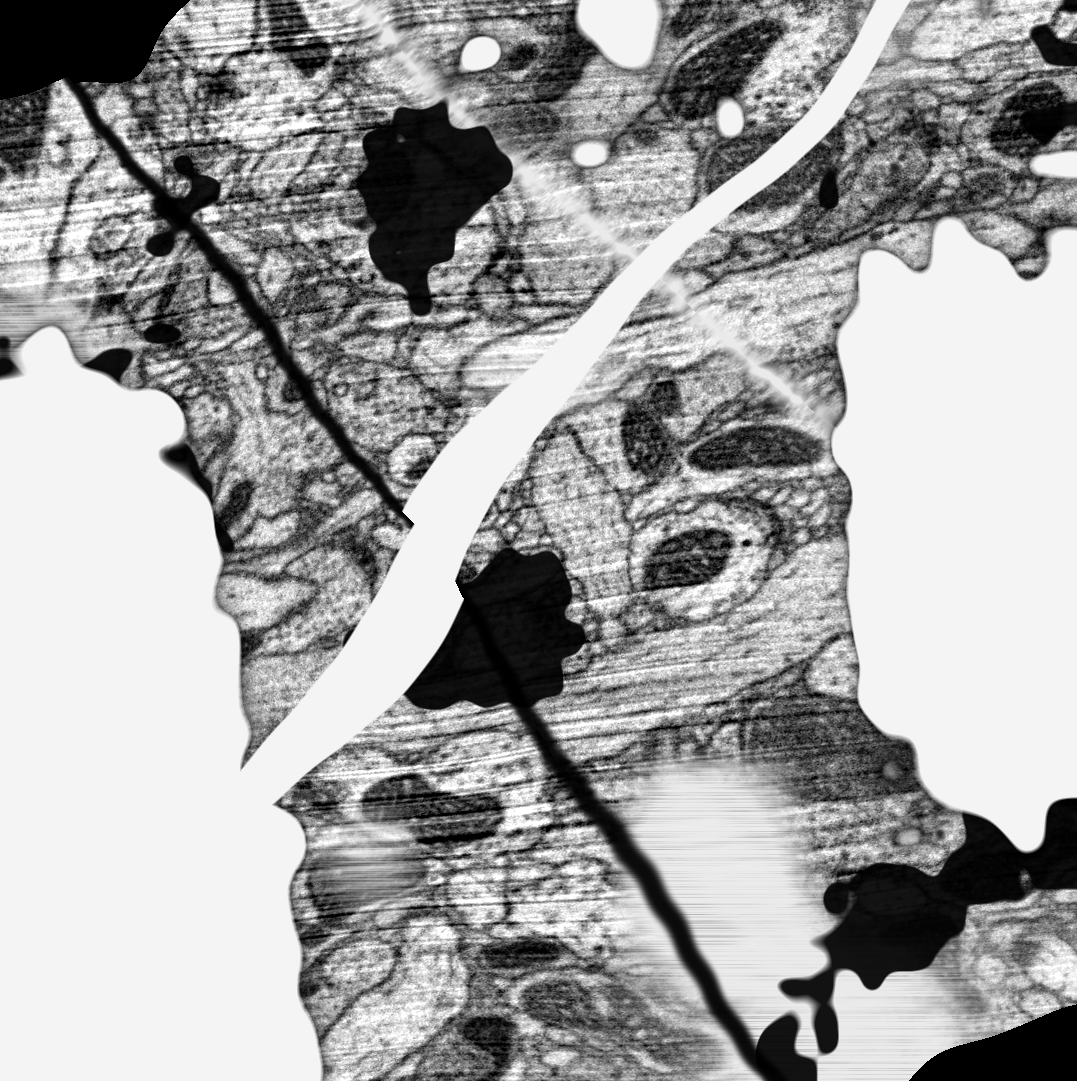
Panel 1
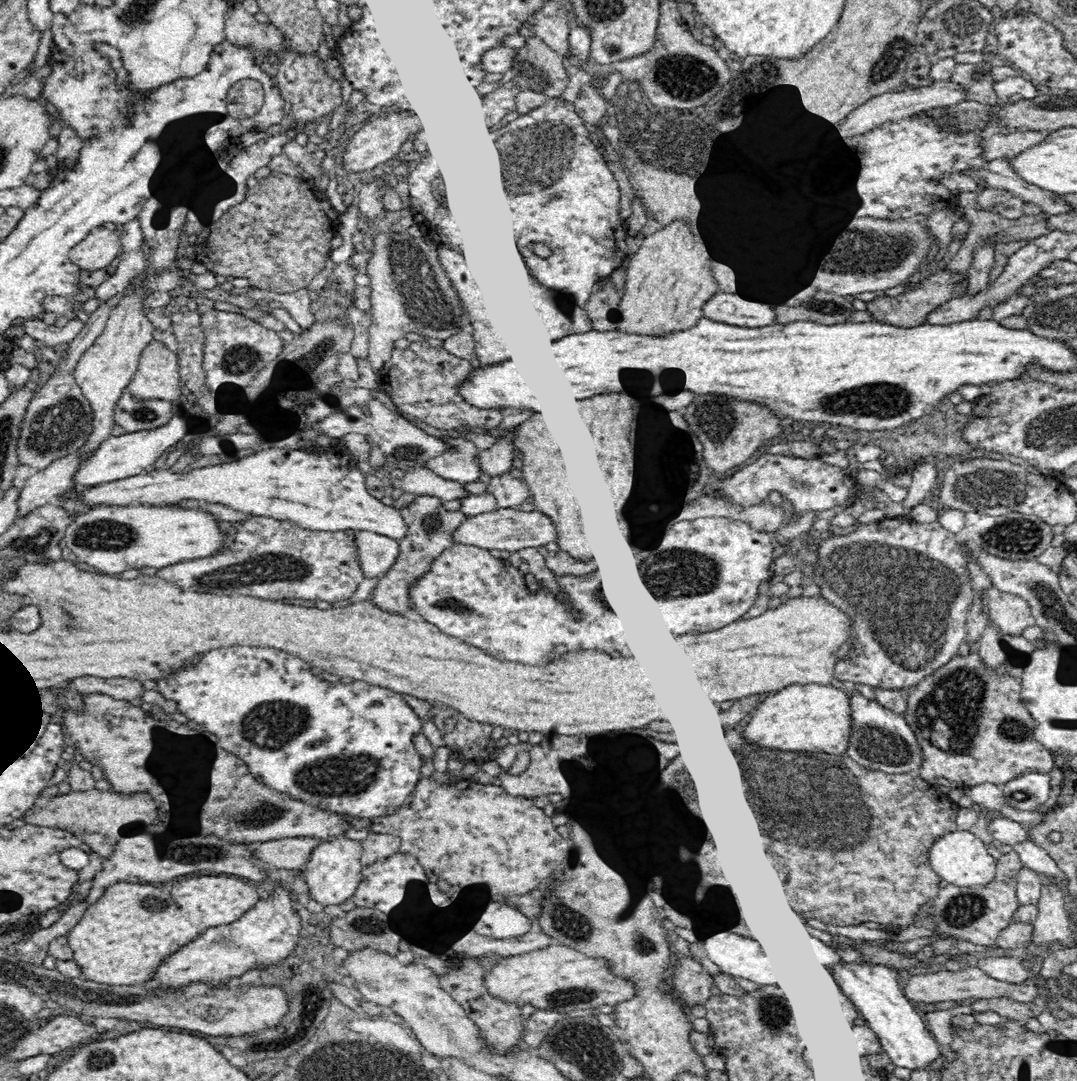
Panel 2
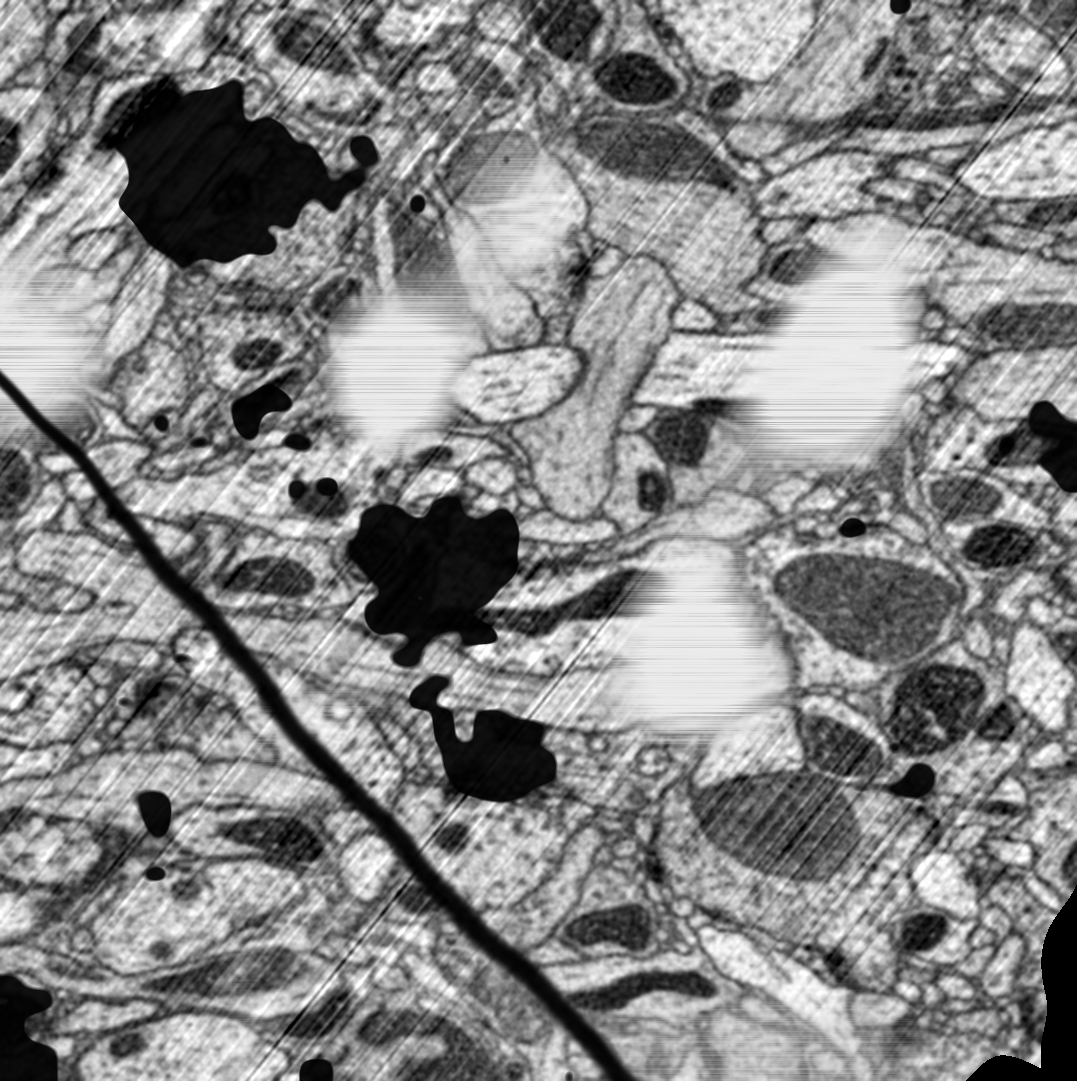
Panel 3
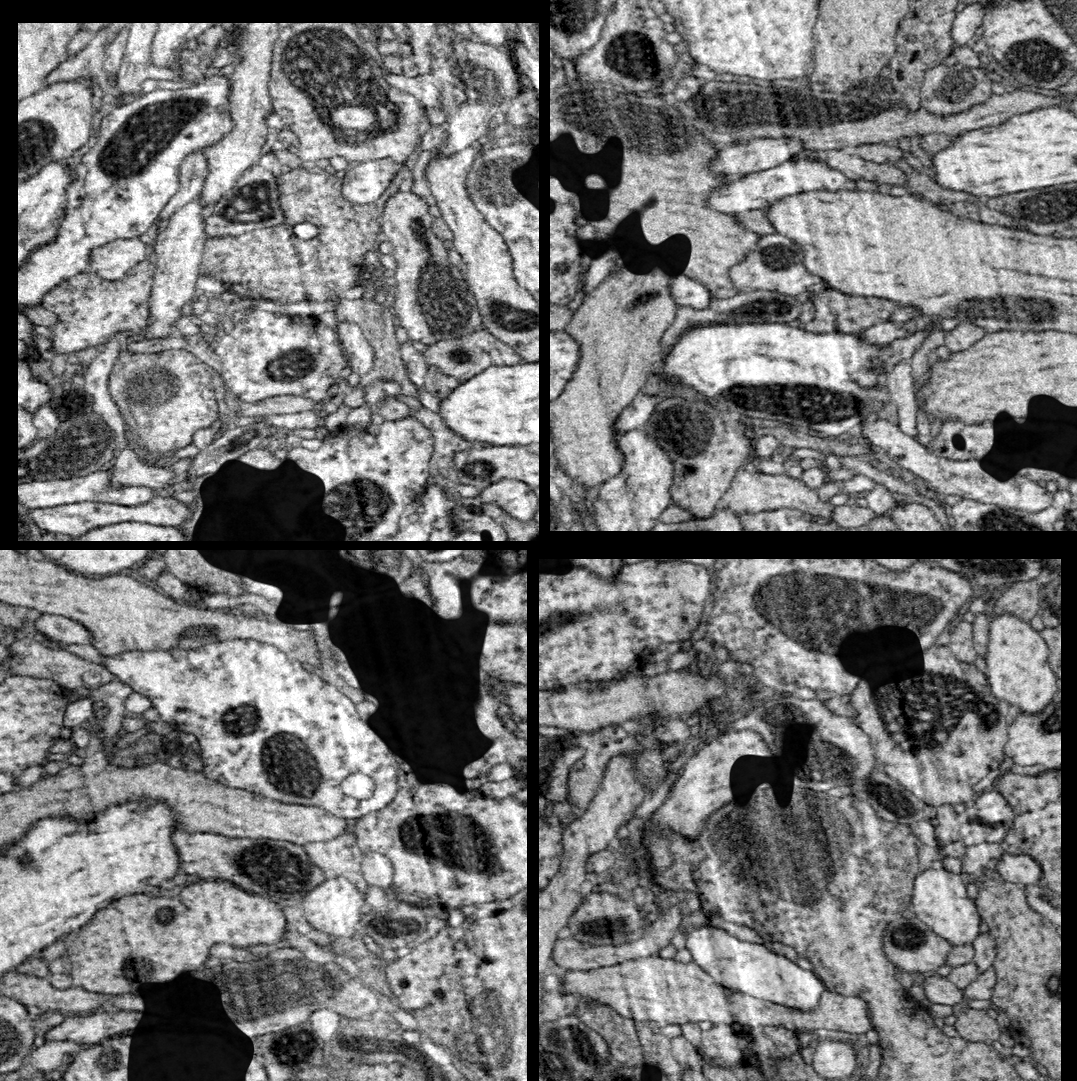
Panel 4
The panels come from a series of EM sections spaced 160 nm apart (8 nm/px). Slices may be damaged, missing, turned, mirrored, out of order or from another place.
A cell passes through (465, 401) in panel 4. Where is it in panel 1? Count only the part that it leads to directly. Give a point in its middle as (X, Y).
(800, 308)

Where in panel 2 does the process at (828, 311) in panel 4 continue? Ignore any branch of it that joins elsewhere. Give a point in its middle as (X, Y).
(909, 310)

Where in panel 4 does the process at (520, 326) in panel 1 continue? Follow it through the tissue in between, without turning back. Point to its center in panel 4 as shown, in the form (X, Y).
(512, 314)

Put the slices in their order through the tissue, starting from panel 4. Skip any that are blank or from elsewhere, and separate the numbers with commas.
4, 3, 2, 1

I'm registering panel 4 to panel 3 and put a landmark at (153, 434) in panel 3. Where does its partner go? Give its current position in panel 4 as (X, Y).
(182, 446)

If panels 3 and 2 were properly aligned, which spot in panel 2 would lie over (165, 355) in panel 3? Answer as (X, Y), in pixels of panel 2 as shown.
(161, 352)

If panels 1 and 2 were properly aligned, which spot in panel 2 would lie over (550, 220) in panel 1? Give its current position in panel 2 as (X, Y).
(677, 236)

